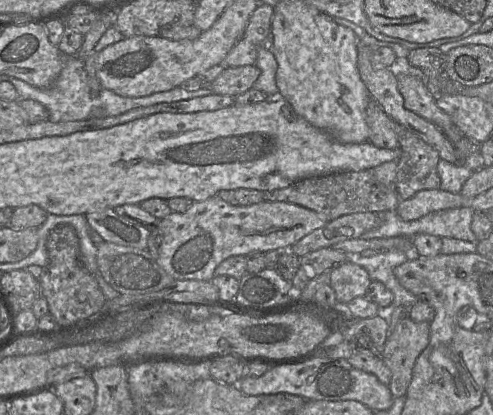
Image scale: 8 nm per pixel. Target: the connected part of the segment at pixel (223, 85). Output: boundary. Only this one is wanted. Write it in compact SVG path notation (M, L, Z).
M256 65L226 67L212 83L203 86L209 86L213 94L236 97L251 89L260 74L261 70Z

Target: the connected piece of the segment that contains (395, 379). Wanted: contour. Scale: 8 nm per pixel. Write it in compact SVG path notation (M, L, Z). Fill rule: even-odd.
M409 316L390 331L381 358L392 374L388 387L394 398L406 396L415 361L429 343L429 331L429 323L414 322Z

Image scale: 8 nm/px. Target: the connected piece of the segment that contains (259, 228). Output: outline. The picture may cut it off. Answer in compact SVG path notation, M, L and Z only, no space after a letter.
M217 195L195 202L183 213L172 211L150 228L147 250L177 280L211 281L215 269L231 256L290 249L327 221L313 210L282 201L263 200L249 206L231 205Z

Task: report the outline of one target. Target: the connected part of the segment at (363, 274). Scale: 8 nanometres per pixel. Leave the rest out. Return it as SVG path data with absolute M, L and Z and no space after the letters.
M349 259L334 266L330 270L330 286L336 296L334 307L344 312L347 303L366 294L370 282L367 271Z

